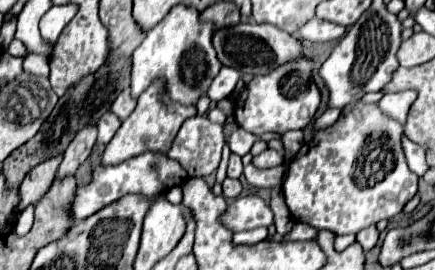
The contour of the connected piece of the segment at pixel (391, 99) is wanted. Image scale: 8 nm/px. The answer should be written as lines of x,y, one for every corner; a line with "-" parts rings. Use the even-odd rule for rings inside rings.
401,90
401,92
387,92
381,100
379,100
379,108
383,110
383,114
389,114
391,118
395,118
397,122
405,124
407,120
407,112
411,102
417,98
417,90

